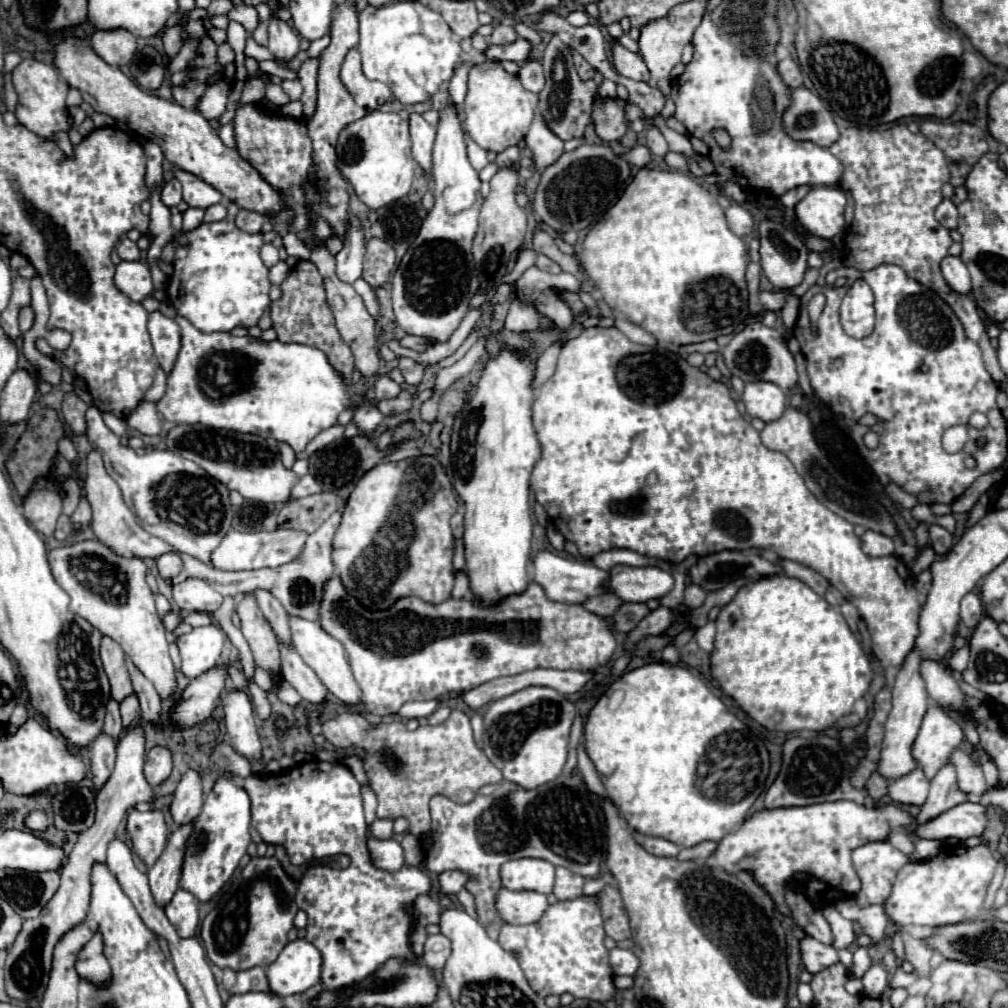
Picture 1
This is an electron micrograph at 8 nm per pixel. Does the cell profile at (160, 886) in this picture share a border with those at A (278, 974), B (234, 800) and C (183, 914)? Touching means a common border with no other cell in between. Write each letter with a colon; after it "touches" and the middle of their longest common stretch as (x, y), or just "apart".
A: apart
B: touches (182, 855)
C: touches (171, 899)

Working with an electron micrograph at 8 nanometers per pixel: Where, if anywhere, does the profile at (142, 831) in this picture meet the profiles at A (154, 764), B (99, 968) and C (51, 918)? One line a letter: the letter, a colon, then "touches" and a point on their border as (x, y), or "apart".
A: apart
B: apart
C: touches (126, 820)

